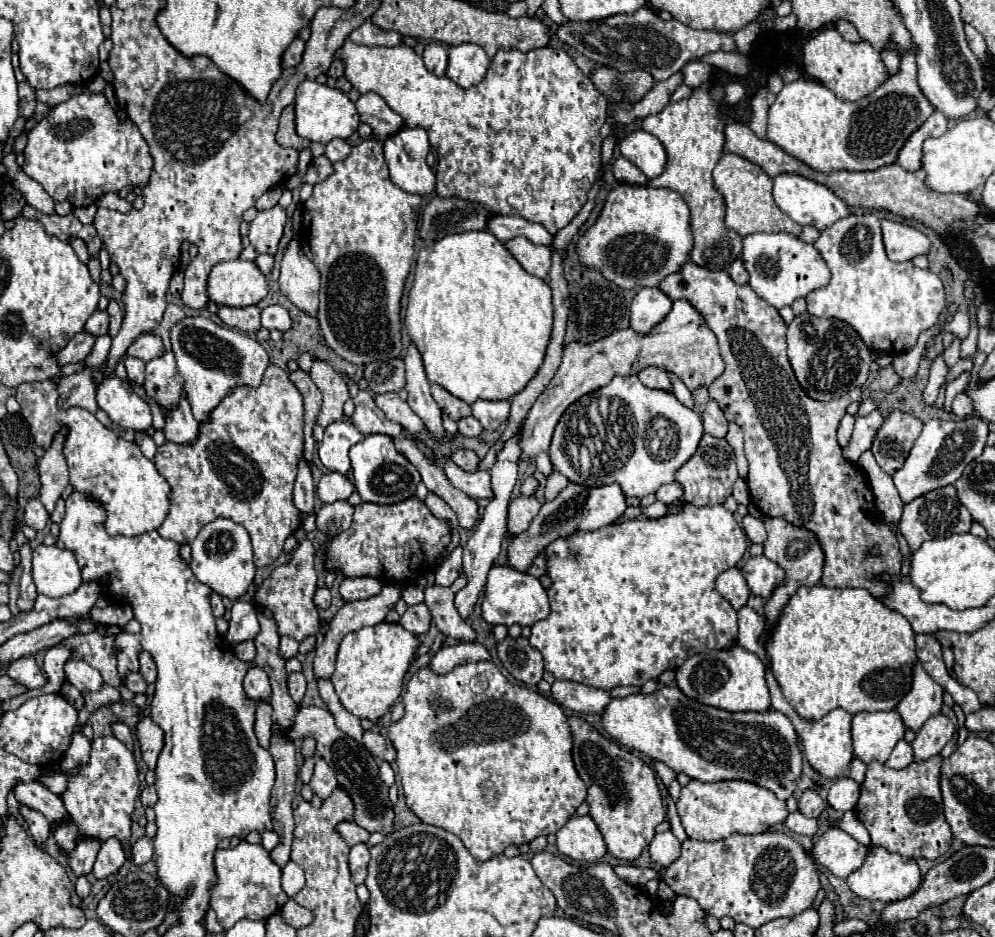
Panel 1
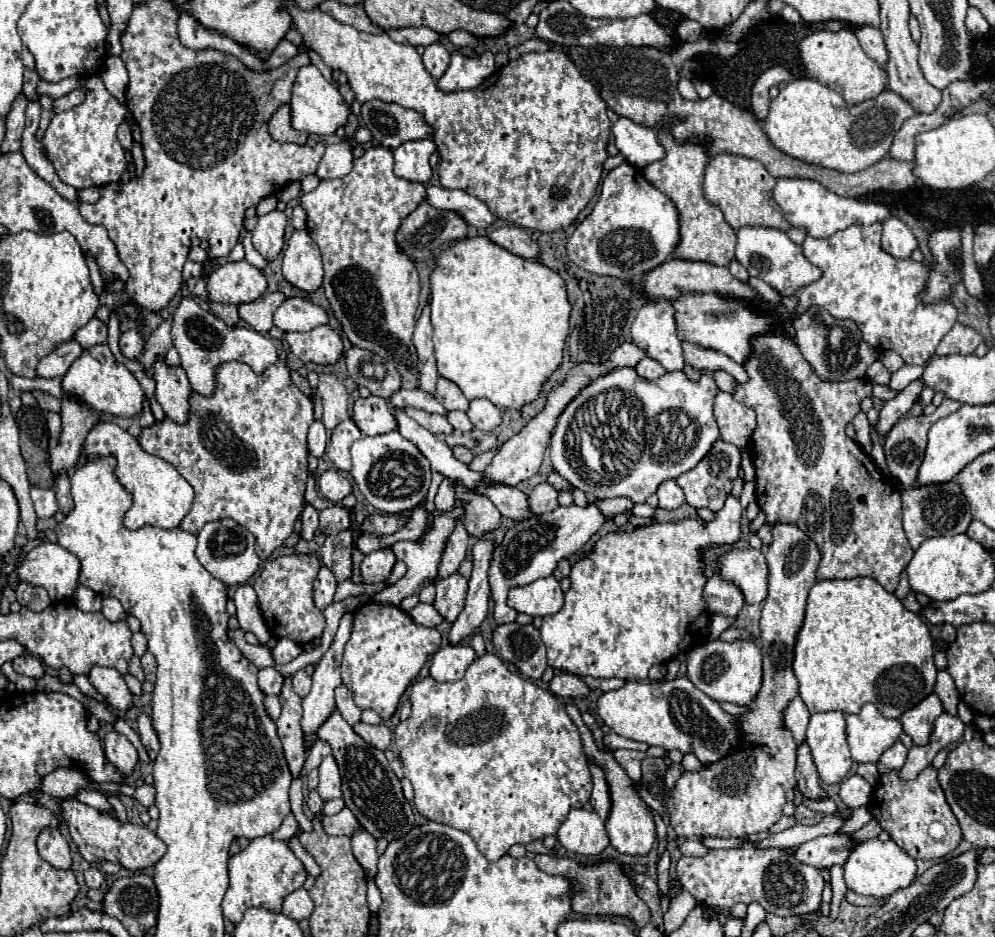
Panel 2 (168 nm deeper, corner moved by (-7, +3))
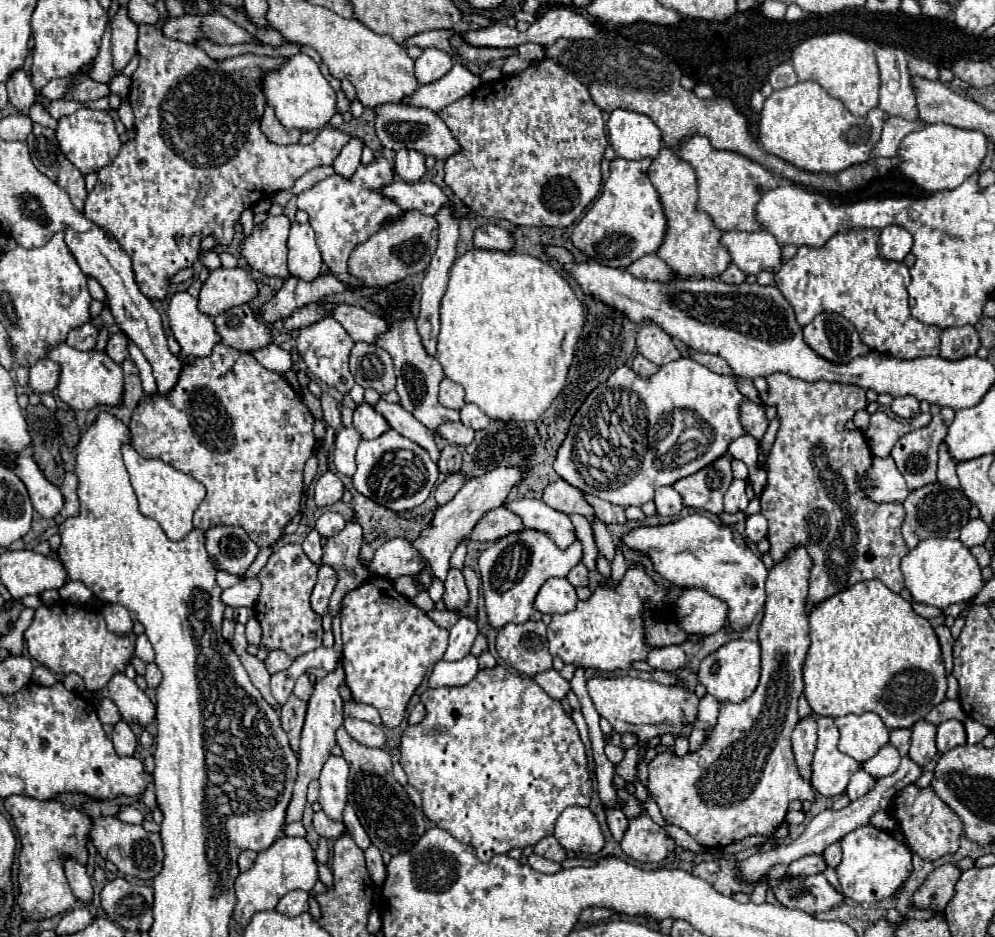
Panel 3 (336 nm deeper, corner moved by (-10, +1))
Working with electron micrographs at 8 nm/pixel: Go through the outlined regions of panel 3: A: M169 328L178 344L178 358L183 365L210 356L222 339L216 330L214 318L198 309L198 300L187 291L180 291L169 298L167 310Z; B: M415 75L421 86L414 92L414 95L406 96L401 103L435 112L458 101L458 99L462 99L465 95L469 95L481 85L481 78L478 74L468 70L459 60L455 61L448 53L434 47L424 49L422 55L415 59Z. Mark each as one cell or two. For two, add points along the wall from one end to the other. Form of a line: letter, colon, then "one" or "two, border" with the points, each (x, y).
A: one
B: two, border (455, 61), (440, 78), (421, 85)

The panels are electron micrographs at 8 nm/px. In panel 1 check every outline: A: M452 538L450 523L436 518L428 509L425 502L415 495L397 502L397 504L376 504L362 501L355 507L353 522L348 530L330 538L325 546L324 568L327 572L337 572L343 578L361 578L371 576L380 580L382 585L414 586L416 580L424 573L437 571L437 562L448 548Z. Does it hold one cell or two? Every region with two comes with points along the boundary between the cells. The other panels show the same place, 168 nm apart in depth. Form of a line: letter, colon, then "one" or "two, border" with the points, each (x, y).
A: one

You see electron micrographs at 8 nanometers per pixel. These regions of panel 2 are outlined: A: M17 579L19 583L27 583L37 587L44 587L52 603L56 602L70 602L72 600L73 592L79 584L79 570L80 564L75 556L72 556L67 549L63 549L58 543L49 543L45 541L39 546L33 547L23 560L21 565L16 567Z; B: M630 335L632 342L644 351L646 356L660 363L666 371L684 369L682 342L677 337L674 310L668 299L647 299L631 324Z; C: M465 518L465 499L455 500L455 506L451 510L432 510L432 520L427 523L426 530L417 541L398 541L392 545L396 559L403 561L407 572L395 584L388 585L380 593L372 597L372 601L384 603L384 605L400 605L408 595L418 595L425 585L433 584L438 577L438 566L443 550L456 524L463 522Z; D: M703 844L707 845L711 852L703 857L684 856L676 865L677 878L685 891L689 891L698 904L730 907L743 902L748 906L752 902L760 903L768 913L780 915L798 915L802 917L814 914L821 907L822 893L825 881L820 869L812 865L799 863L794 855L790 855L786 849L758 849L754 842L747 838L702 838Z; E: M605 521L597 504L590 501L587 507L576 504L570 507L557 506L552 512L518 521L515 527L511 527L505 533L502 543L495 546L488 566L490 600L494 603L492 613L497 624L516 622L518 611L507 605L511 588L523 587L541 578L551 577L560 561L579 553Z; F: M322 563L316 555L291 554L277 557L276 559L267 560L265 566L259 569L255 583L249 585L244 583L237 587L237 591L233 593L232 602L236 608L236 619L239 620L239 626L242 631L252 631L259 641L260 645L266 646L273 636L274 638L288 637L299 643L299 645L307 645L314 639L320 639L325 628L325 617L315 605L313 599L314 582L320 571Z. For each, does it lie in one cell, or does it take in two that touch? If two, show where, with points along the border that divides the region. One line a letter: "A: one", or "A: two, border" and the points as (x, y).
A: one
B: one
C: one
D: two, border (748, 840), (739, 847), (714, 848), (712, 850)
E: one
F: two, border (252, 586), (264, 624), (272, 635)

